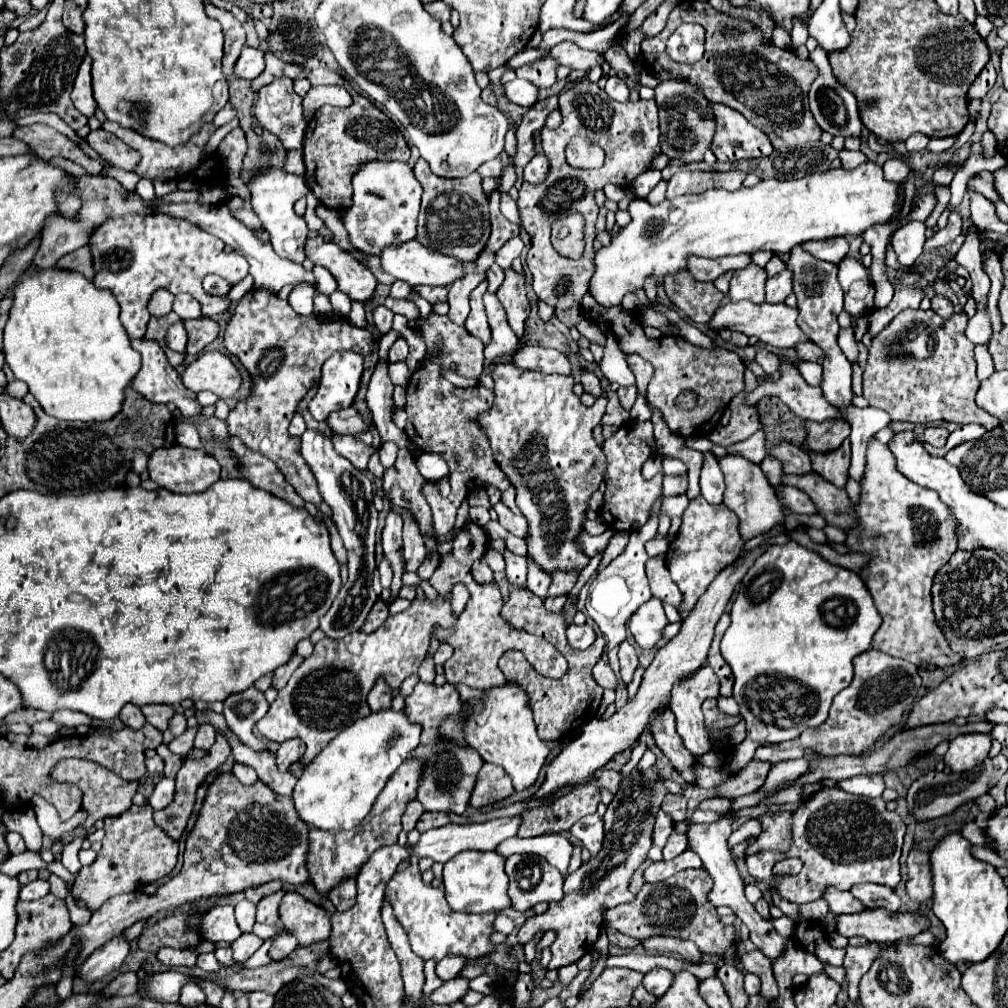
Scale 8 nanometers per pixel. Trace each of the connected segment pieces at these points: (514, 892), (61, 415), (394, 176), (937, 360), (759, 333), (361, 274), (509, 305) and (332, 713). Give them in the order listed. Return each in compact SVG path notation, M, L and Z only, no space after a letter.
M511 855L505 863L509 875L511 909L525 913L537 903L563 899L563 875L537 855Z
M51 267L47 271L41 271L41 273L37 271L37 275L23 275L19 285L15 287L13 307L9 311L9 321L5 325L3 353L5 353L5 361L7 361L9 369L13 371L13 375L19 381L25 381L29 385L29 393L39 401L43 411L47 415L55 417L55 419L61 419L61 421L89 421L91 423L91 421L109 421L109 419L113 419L123 407L125 389L131 385L131 379L135 379L135 375L139 373L139 367L141 367L141 355L131 347L127 331L121 327L119 303L111 295L111 291L97 291L97 287L91 281L87 281L83 275L79 275L75 271L59 271L55 267Z
M375 161L365 163L359 167L359 171L353 177L353 205L345 211L345 229L349 231L351 243L367 253L367 255L379 255L383 247L399 245L405 241L415 239L417 235L417 215L419 215L419 203L421 203L421 185L413 175L413 169L407 163L401 161Z
M907 309L899 313L875 339L871 339L871 351L867 359L867 367L863 373L863 397L871 407L879 407L891 415L893 421L909 421L909 423L933 423L947 421L957 425L977 423L987 431L999 427L999 419L977 407L975 391L979 389L979 381L975 377L975 357L973 343L965 337L967 315L955 313L951 319L939 317L935 311Z
M751 301L727 303L727 305L723 305L723 307L719 307L715 311L715 315L707 323L707 327L711 331L731 329L731 331L739 331L739 333L743 333L747 337L755 335L765 345L785 349L785 347L795 347L795 343L807 339L807 335L797 325L797 313L799 311L795 307L787 307L785 303L779 303L779 305L769 305L769 303L759 303L757 305L757 303L751 303Z
M307 239L305 253L315 265L327 267L337 279L339 291L345 291L353 301L367 303L373 297L377 287L375 275L355 257L341 251L333 241Z
M505 269L505 281L497 291L499 301L507 311L507 319L517 337L523 335L523 325L529 315L529 301L525 295L525 279L513 269Z
M451 595L437 597L435 603L429 599L421 603L415 599L407 611L389 615L387 621L371 635L355 631L343 639L325 637L317 641L315 651L299 665L287 685L279 689L269 713L257 723L259 733L277 743L293 737L303 739L307 745L303 763L311 763L311 759L345 727L371 713L367 705L367 693L379 673L385 675L393 689L397 689L409 675L417 673L427 655L433 625L451 628L457 623L457 617L451 613L449 599Z

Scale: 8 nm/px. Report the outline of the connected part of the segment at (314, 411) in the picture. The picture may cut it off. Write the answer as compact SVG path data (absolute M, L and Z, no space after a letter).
M339 351L323 363L323 375L317 395L309 403L309 411L315 421L325 423L329 413L351 407L359 391L363 375L363 355L351 351Z

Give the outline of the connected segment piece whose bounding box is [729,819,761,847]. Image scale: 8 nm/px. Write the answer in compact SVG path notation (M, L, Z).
M749 819L749 821L745 821L737 831L731 833L731 837L729 837L729 847L735 847L737 843L747 841L749 837L759 837L759 833L761 833L761 821L759 821L759 819Z

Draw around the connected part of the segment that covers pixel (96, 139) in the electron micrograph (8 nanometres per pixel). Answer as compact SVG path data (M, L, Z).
M99 129L99 131L91 131L87 135L89 145L109 163L125 169L125 171L133 171L139 165L139 153L131 147L127 147L121 139L117 139L115 135Z

